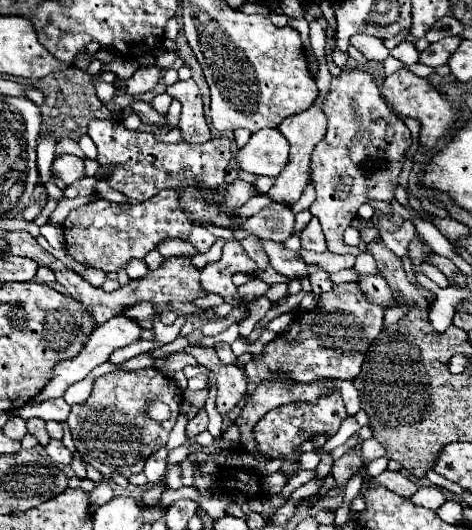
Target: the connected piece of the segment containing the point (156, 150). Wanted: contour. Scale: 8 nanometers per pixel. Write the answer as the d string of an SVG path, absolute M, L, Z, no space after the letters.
M92 119L88 135L98 147L98 163L102 167L114 165L114 169L106 173L108 185L132 201L148 201L158 191L172 189L180 195L180 207L184 207L194 221L210 221L224 229L238 229L240 225L234 223L234 211L256 195L252 183L240 179L234 183L226 181L226 167L232 159L232 141L228 137L216 137L202 145L174 145L158 141L152 133L128 131L122 121L112 119Z

